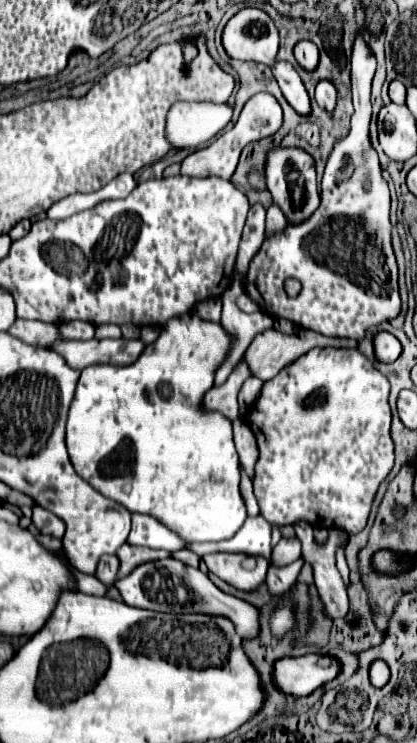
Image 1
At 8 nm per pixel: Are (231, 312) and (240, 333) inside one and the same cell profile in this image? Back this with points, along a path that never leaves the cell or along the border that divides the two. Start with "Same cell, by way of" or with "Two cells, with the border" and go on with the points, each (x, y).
Same cell, by way of (238, 323)

